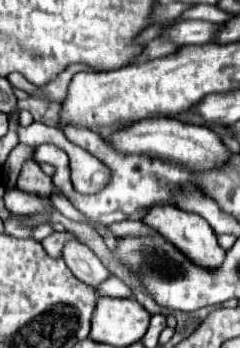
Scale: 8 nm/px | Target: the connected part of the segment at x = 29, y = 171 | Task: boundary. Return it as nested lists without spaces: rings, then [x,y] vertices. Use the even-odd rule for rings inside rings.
[[[32,159],[24,161],[20,177],[18,177],[18,187],[28,193],[38,193],[38,195],[46,195],[46,197],[50,197],[52,189],[56,189],[52,179],[46,173],[42,173],[38,163]]]

